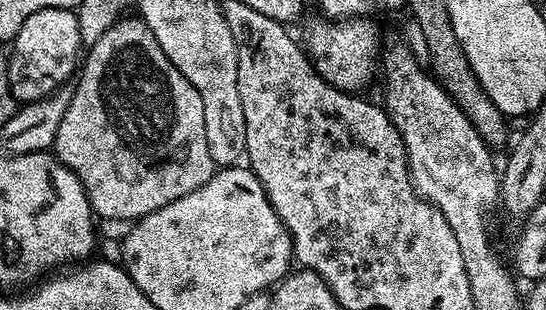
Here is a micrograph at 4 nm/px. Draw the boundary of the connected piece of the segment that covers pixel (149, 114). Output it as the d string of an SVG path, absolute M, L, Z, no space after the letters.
M141 17L125 18L113 23L104 35L86 51L81 62L81 69L77 74L77 81L71 91L71 103L65 112L65 117L61 120L61 128L57 128L57 140L53 147L53 153L59 162L68 166L81 180L91 205L91 212L100 219L131 218L130 220L138 220L144 218L149 212L157 208L165 208L165 204L173 204L173 200L181 200L181 196L189 196L189 192L201 188L201 184L209 181L217 169L213 157L209 156L209 146L205 138L204 105L197 89L170 62L168 56L161 50L161 45L158 44L154 33L150 31Z

